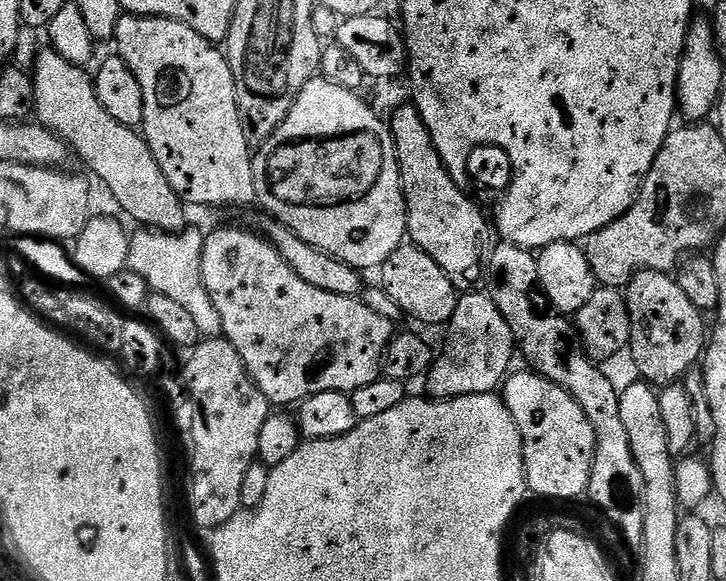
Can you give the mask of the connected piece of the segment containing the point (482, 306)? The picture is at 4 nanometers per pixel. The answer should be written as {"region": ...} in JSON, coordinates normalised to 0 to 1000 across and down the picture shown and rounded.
{"region":[[[639,506],[629,515],[625,540],[614,559],[617,580],[612,585],[612,601],[607,606],[605,601],[595,632],[587,642],[588,680],[594,687],[629,688],[638,682],[669,682],[682,676],[693,663],[707,632],[705,611],[709,614],[713,606],[711,583],[705,578],[702,561],[697,561],[697,547],[691,547],[682,515],[676,508],[661,508],[667,506]]]}

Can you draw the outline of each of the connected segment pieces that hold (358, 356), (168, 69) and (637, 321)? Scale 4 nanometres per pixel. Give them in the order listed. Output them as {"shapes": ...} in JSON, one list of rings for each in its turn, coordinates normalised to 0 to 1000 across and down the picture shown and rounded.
{"shapes":[[[[303,392],[299,399],[287,399],[281,410],[281,429],[278,430],[278,478],[284,485],[284,499],[295,520],[295,528],[300,532],[300,547],[306,547],[306,578],[328,602],[344,651],[361,671],[361,678],[368,685],[371,697],[402,695],[412,699],[417,688],[426,688],[433,678],[445,675],[478,675],[483,676],[499,664],[510,664],[510,657],[525,652],[529,637],[529,611],[534,606],[534,597],[543,577],[543,559],[526,540],[515,540],[510,527],[504,527],[500,515],[489,509],[467,509],[466,506],[449,506],[449,499],[438,499],[438,492],[427,492],[427,485],[416,485],[399,458],[377,430],[377,423],[371,413],[365,413],[362,404],[340,399],[336,392]]],[[[167,26],[157,64],[158,76],[158,88],[171,102],[174,114],[179,114],[185,134],[190,134],[190,148],[196,148],[196,169],[198,170],[196,232],[200,244],[204,246],[204,256],[212,265],[223,299],[229,299],[229,313],[234,313],[242,339],[259,355],[263,355],[263,351],[321,351],[322,356],[331,358],[335,351],[351,353],[354,343],[353,329],[350,327],[350,293],[347,291],[348,263],[343,256],[342,239],[337,238],[333,224],[333,210],[328,203],[325,143],[322,141],[322,127],[314,112],[313,95],[304,84],[302,90],[298,84],[302,81],[293,71],[278,65],[278,59],[262,52],[262,45],[256,45],[251,38],[240,38],[234,31],[223,31],[222,28]]],[[[879,468],[862,492],[871,582],[868,608],[886,652],[899,664],[926,664],[966,625],[972,604],[971,546],[945,513],[939,492],[917,468]]]]}

